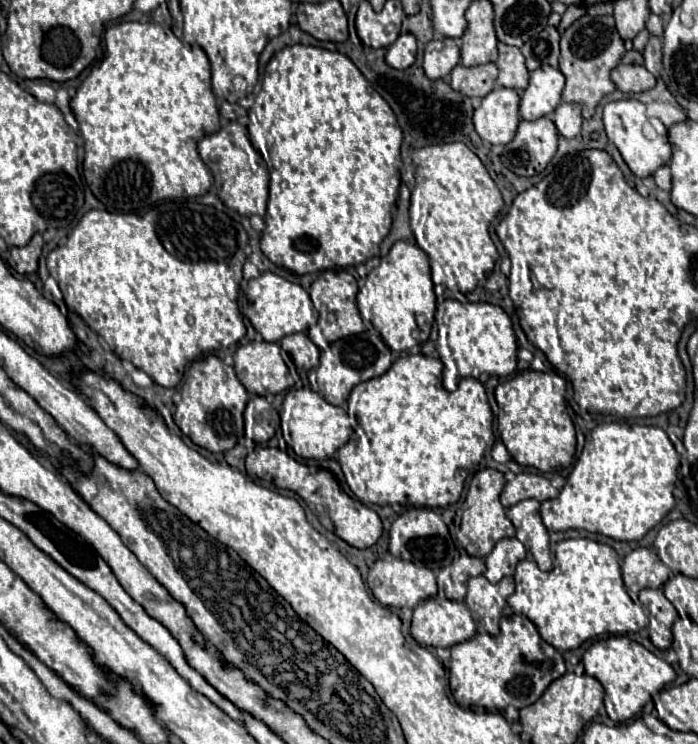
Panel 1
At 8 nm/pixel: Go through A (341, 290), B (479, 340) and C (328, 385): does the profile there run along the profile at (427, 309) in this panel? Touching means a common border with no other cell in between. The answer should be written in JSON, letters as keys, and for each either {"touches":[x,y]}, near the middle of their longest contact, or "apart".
{"A":{"touches":[358,308]},"B":{"touches":[435,317]},"C":{"touches":[382,339]}}

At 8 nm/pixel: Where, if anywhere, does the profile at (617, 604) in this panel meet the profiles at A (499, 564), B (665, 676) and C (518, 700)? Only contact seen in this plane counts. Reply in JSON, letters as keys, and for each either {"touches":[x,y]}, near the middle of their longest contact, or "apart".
{"A":{"touches":[517,564]},"B":{"touches":[611,634]},"C":{"touches":[539,632]}}

